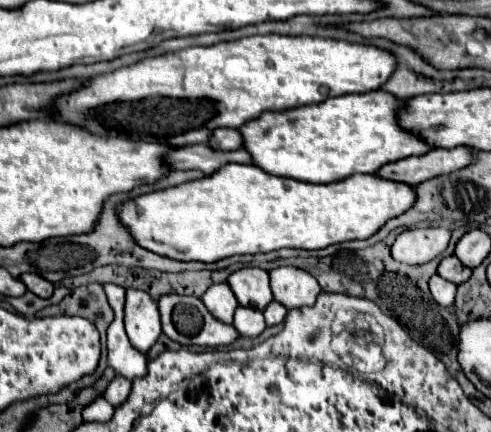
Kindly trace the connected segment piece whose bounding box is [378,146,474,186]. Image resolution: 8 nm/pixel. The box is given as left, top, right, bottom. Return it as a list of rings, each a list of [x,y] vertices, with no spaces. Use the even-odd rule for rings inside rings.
[[[466,146],[464,148],[436,148],[424,156],[410,156],[400,162],[392,162],[384,166],[378,174],[388,180],[398,180],[398,182],[416,186],[420,182],[426,182],[428,178],[462,170],[464,166],[472,162],[474,162],[472,148],[466,148]]]

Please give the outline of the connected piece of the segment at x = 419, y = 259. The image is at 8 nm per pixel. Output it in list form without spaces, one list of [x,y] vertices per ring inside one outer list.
[[[446,228],[406,230],[392,244],[392,258],[410,266],[426,264],[446,250],[448,240],[450,230]]]

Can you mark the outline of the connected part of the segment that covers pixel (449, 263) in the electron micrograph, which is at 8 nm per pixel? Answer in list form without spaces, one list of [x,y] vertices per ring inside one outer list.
[[[448,256],[448,258],[444,258],[444,260],[440,262],[438,274],[440,274],[442,278],[454,282],[454,284],[462,284],[462,282],[466,282],[466,280],[470,278],[472,270],[466,268],[462,262],[458,262],[456,256]]]

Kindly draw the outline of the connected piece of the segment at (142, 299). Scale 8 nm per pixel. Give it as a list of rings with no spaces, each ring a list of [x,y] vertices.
[[[126,290],[126,334],[136,350],[146,354],[160,336],[160,314],[156,302],[142,290]]]

